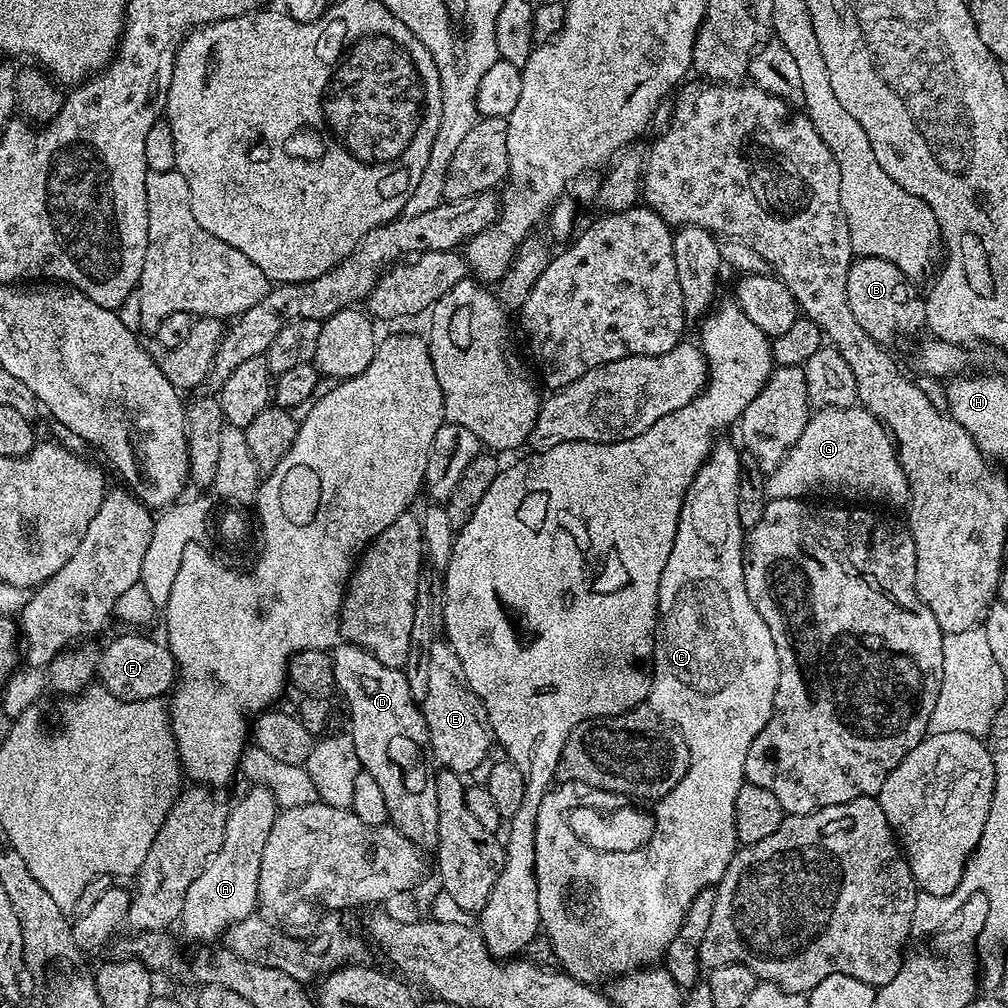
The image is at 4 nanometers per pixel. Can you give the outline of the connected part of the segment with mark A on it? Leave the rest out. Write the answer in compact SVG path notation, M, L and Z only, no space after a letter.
M252 786L252 789L237 804L231 805L226 834L218 854L194 878L190 890L186 890L186 902L182 906L179 923L192 940L212 942L227 933L231 924L245 920L257 911L260 899L260 867L262 850L266 850L266 838L276 821L278 805L272 789L267 786Z

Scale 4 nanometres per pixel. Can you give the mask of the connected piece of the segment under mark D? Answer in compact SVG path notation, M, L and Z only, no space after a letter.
M344 642L332 652L336 687L348 703L348 712L352 715L350 733L354 747L358 752L361 769L369 772L382 789L382 798L386 798L386 810L391 827L399 830L410 842L421 850L435 849L438 842L438 794L436 793L436 774L434 757L428 729L424 726L424 713L421 705L410 694L410 682L406 682L399 668L382 666L374 654L358 646Z

